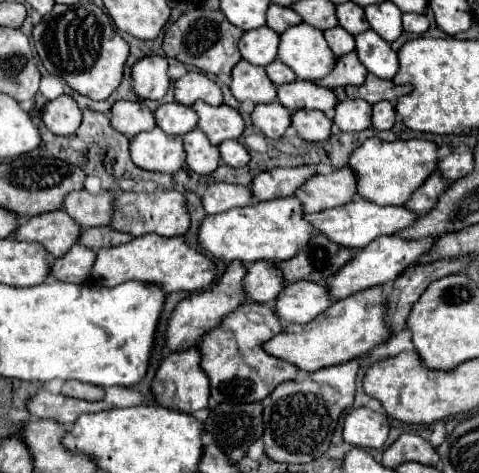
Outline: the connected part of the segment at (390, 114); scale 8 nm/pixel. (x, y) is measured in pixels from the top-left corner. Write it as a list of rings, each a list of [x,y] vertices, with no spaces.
[[[382,100],[382,102],[374,104],[372,110],[374,110],[372,112],[372,126],[376,130],[390,130],[394,126],[394,122],[396,122],[396,108],[394,108],[392,102]]]

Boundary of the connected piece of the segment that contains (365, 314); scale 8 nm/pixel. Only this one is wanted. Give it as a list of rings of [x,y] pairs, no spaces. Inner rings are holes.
[[[382,286],[368,288],[356,294],[350,294],[338,302],[334,302],[324,314],[316,316],[308,324],[286,324],[282,332],[278,332],[274,338],[266,340],[262,348],[276,358],[282,358],[290,364],[294,364],[302,372],[316,372],[326,366],[344,364],[356,356],[368,354],[378,344],[384,344],[388,338],[388,326],[382,316]]]

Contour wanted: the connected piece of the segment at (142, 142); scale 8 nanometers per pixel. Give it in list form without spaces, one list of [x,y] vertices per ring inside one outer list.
[[[160,128],[140,132],[132,138],[132,160],[142,170],[174,174],[186,164],[182,136],[168,136]]]

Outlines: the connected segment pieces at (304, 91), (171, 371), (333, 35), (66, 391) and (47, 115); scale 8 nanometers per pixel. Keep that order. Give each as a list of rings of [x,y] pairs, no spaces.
[[[296,80],[284,86],[278,86],[278,102],[286,106],[290,112],[306,108],[306,110],[320,110],[328,112],[334,110],[338,104],[338,94],[330,88],[318,86],[310,80]]]
[[[190,348],[184,354],[166,356],[160,368],[156,370],[150,390],[152,390],[152,400],[160,406],[174,406],[186,414],[208,408],[208,398],[210,398],[208,376],[200,370],[200,352],[196,348]]]
[[[336,26],[336,28],[330,28],[330,30],[324,30],[324,38],[326,38],[328,46],[332,48],[332,52],[334,52],[338,58],[354,50],[354,36],[348,34],[342,26]]]
[[[64,382],[62,394],[72,396],[72,398],[80,398],[80,400],[88,400],[88,402],[96,402],[96,400],[104,398],[104,388],[84,384],[84,382]]]
[[[64,94],[44,106],[42,120],[50,132],[64,136],[64,134],[74,134],[74,130],[82,122],[82,112],[76,100]]]

